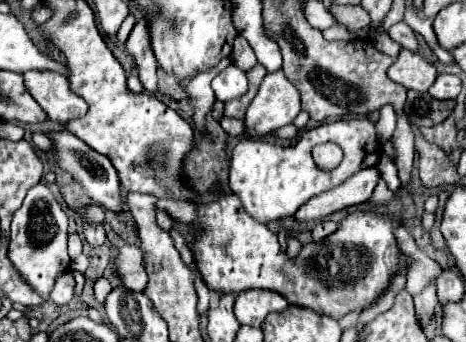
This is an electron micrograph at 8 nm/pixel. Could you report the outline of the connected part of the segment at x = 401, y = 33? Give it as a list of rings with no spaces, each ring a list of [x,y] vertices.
[[[404,21],[392,25],[392,27],[388,29],[388,33],[390,33],[392,41],[396,41],[398,45],[402,45],[402,47],[406,47],[406,49],[410,49],[410,51],[418,51],[416,35],[414,35],[414,31],[412,31]]]

